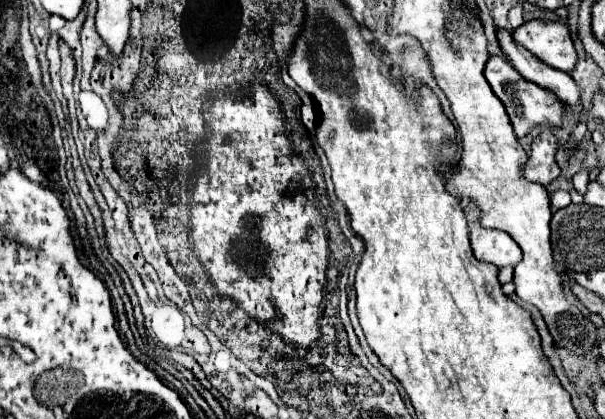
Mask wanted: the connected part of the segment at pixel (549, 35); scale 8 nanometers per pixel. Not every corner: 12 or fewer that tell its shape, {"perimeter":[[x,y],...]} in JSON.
{"perimeter":[[528,21],[514,39],[572,73],[576,49],[562,21]]}

